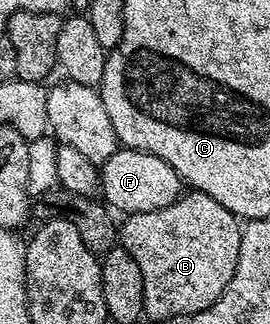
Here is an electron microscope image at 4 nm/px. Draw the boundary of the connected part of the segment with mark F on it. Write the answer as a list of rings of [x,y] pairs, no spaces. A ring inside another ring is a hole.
[[[118,148],[117,153],[111,155],[111,159],[107,159],[105,164],[100,166],[100,170],[100,196],[110,210],[118,214],[121,212],[121,215],[159,211],[163,207],[171,207],[171,203],[175,203],[183,193],[183,182],[175,167],[138,149]]]

